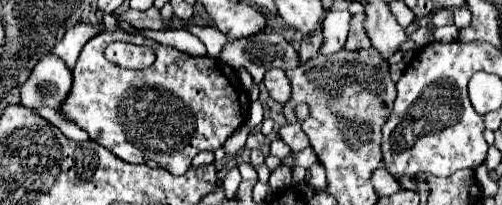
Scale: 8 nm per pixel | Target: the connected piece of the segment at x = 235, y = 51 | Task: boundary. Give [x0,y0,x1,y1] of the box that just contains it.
[219,31,301,83]

